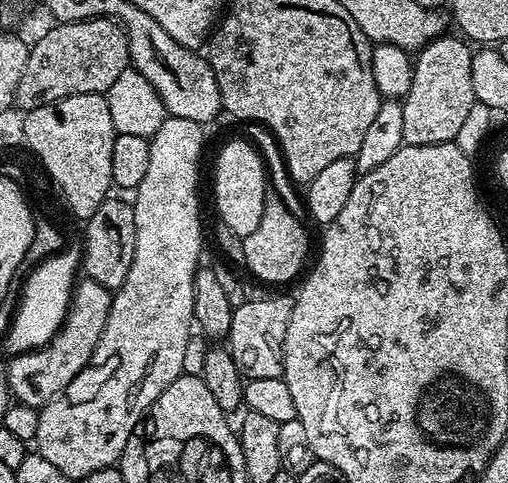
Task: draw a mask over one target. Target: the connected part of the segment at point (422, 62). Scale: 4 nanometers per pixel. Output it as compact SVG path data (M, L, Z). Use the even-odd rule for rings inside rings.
M447 33L434 39L417 52L413 60L414 76L408 93L401 100L404 109L403 144L440 145L457 140L460 128L476 101L472 89L472 57L474 51L465 38Z

